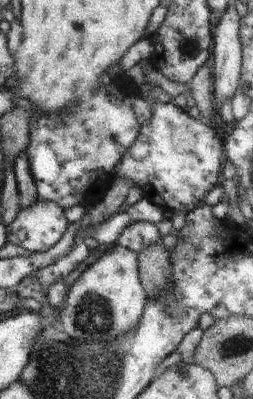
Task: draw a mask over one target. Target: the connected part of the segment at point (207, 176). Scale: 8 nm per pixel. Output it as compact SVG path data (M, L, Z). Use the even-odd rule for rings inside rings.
M152 103L150 121L141 126L139 136L124 152L120 160L119 170L113 176L123 177L133 181L142 190L143 196L166 211L188 213L202 204L205 194L213 190L222 181L221 158L223 154L223 140L215 134L214 128L203 124L171 103Z

